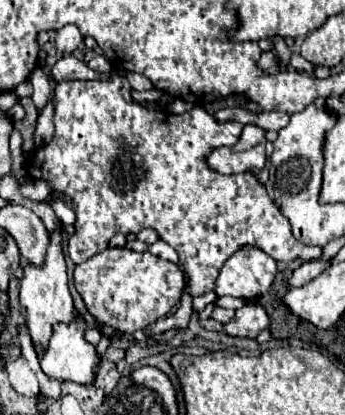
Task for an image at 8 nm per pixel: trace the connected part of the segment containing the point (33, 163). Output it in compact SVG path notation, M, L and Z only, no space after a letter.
M111 71L111 75L105 79L105 81L63 81L57 85L55 89L55 97L53 97L53 103L55 103L55 135L51 139L49 145L45 145L43 149L37 149L25 163L29 175L33 179L45 179L57 193L55 197L61 197L59 193L67 193L73 201L75 201L75 213L77 213L77 223L75 223L75 233L69 237L69 257L75 261L75 263L83 263L87 259L91 259L93 255L101 253L103 249L109 247L109 239L115 235L115 233L139 233L143 227L151 227L157 231L159 239L163 239L165 243L169 243L177 253L179 253L179 269L185 273L187 277L187 291L191 297L197 297L197 295L203 295L207 291L213 291L215 287L215 279L225 263L225 259L229 259L229 255L233 255L237 249L245 247L245 245L253 245L253 247L259 247L263 249L267 255L271 255L275 261L295 261L295 259L303 259L303 261L313 261L313 259L319 259L323 255L323 249L321 247L315 247L315 245L305 245L301 241L297 241L291 233L291 225L289 221L283 217L283 213L279 211L279 207L269 201L269 195L265 191L265 187L257 181L257 175L255 171L245 171L245 173L239 173L239 175L219 175L217 171L213 171L209 165L207 165L207 157L211 155L213 149L217 147L233 147L239 137L241 137L241 131L243 131L243 125L239 121L217 121L209 111L205 111L205 107L201 105L193 105L189 111L181 113L181 115L175 115L175 113L169 113L169 111L149 111L147 107L139 105L133 97L131 97L131 87L125 79L123 73L119 71Z

